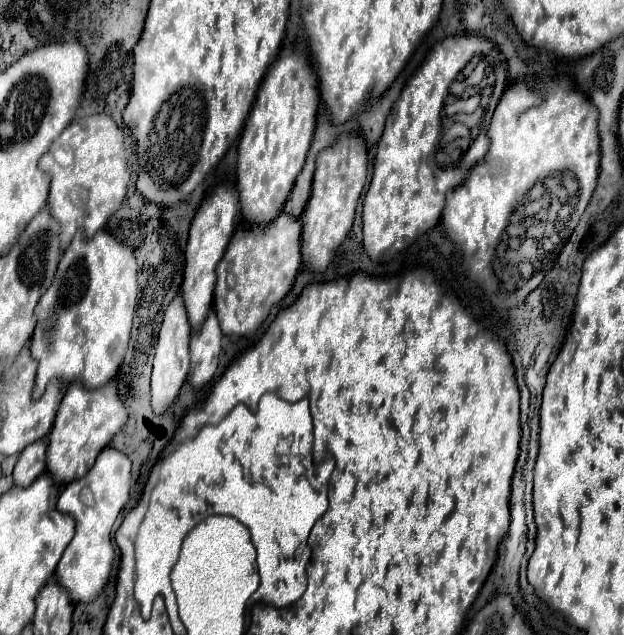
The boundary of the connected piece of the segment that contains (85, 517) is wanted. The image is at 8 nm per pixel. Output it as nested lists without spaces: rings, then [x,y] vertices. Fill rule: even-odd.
[[[107,447],[103,449],[103,453],[99,453],[87,477],[69,483],[59,495],[57,509],[75,519],[77,531],[55,569],[55,577],[59,585],[67,589],[69,597],[77,603],[91,603],[107,585],[115,557],[111,547],[111,527],[129,499],[129,485],[131,461],[121,451]]]

